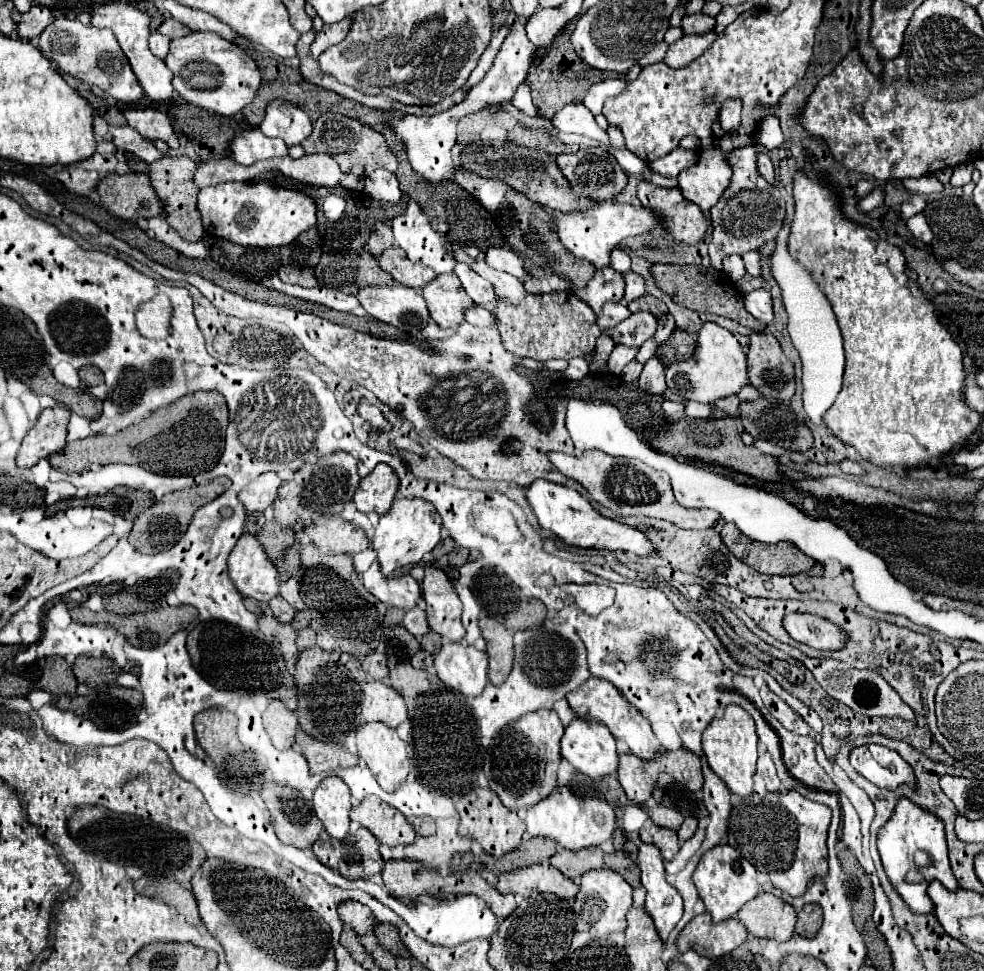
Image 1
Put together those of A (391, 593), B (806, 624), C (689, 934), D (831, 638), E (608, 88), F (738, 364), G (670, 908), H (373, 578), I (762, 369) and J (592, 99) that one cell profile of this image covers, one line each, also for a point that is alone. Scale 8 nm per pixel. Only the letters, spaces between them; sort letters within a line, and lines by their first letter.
A H
B D
C
E J
F
G
I

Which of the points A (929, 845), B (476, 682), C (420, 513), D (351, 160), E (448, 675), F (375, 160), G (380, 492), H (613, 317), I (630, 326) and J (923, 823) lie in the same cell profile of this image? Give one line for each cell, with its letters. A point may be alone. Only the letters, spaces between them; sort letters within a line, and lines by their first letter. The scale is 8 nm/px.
A J
B E
C
D F
G
H
I

